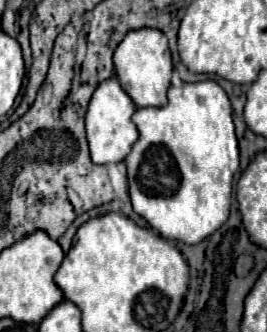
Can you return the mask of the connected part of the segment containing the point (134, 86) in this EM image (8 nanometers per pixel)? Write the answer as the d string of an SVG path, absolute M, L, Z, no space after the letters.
M141 28L141 30L129 32L123 38L123 42L117 46L113 54L113 64L115 64L115 76L121 82L121 88L129 94L129 98L133 98L133 104L137 108L165 106L167 90L171 86L173 62L171 62L171 52L163 32L153 28Z

